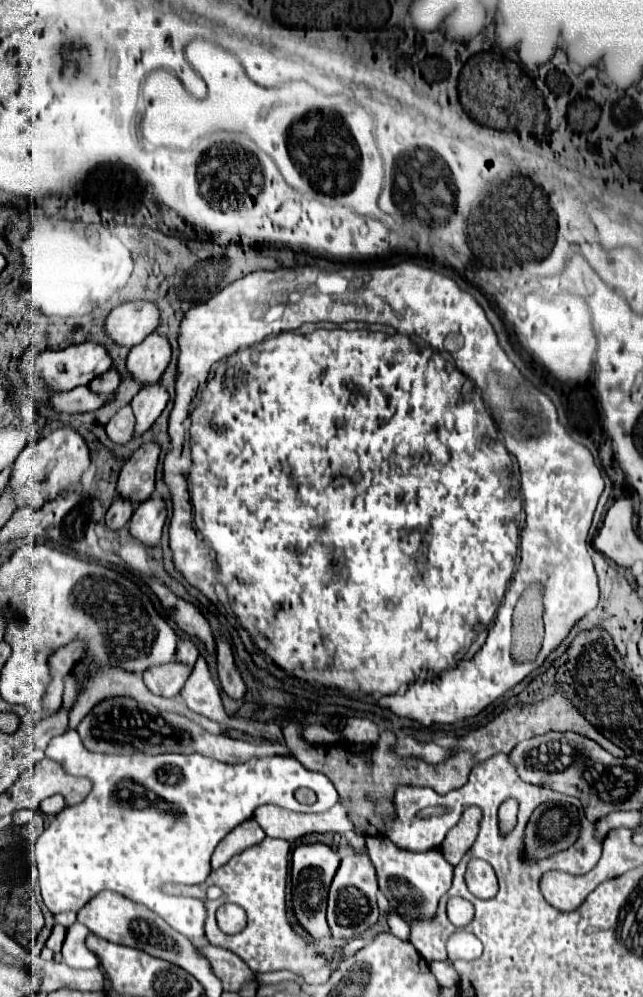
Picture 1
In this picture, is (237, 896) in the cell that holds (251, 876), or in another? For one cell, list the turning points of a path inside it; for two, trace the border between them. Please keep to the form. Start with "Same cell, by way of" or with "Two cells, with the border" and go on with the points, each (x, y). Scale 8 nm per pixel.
Same cell, by way of (244, 886)

